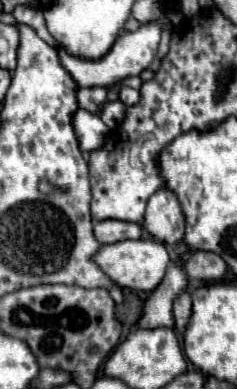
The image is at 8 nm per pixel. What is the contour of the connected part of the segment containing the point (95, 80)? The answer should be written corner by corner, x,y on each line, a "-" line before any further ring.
162,18
158,22
150,22
150,24
142,24
136,32
124,32
124,34
118,36
118,40
110,48
110,52
100,60
82,60
82,58
70,56
64,50
60,50
62,66
70,72
70,76
76,80
76,84
80,88
84,88
84,86
104,86
106,90
110,90
130,76
140,76
140,72
146,70
152,64
152,60
156,56
156,50
158,50
160,34
162,34
164,28
170,28
168,18

